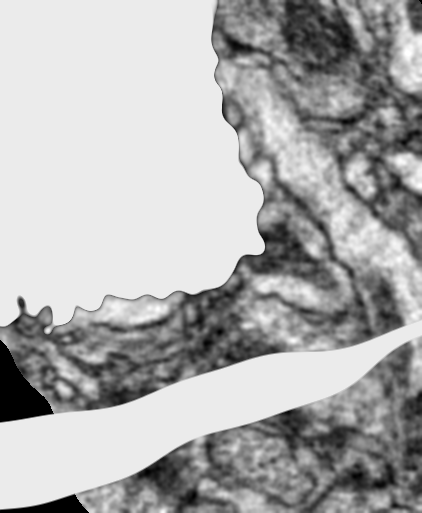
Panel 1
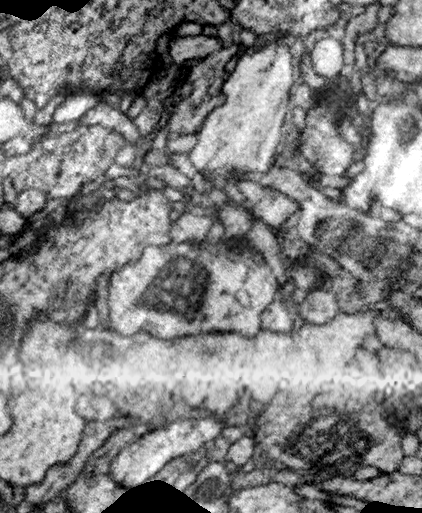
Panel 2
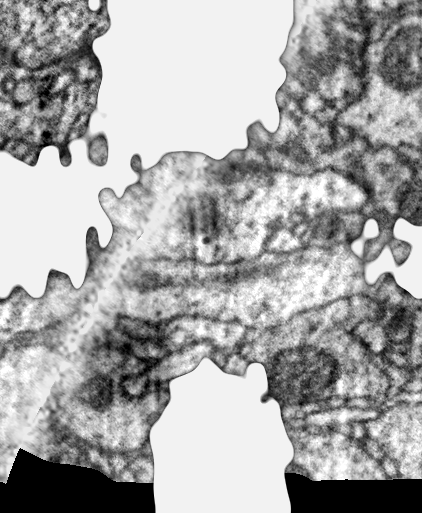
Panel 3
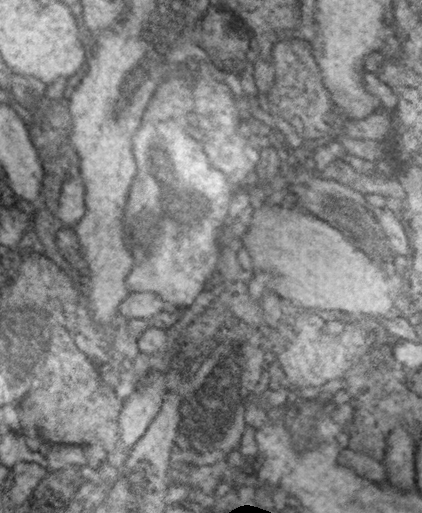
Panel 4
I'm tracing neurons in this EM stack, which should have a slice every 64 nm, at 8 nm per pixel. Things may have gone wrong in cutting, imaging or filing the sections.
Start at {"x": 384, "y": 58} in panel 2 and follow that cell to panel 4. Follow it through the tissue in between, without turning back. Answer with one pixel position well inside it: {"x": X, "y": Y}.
{"x": 401, "y": 474}

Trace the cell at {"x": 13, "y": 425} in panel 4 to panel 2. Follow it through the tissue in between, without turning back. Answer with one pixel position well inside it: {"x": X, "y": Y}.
{"x": 411, "y": 442}

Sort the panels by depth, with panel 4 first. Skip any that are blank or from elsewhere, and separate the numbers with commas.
4, 1, 2, 3

